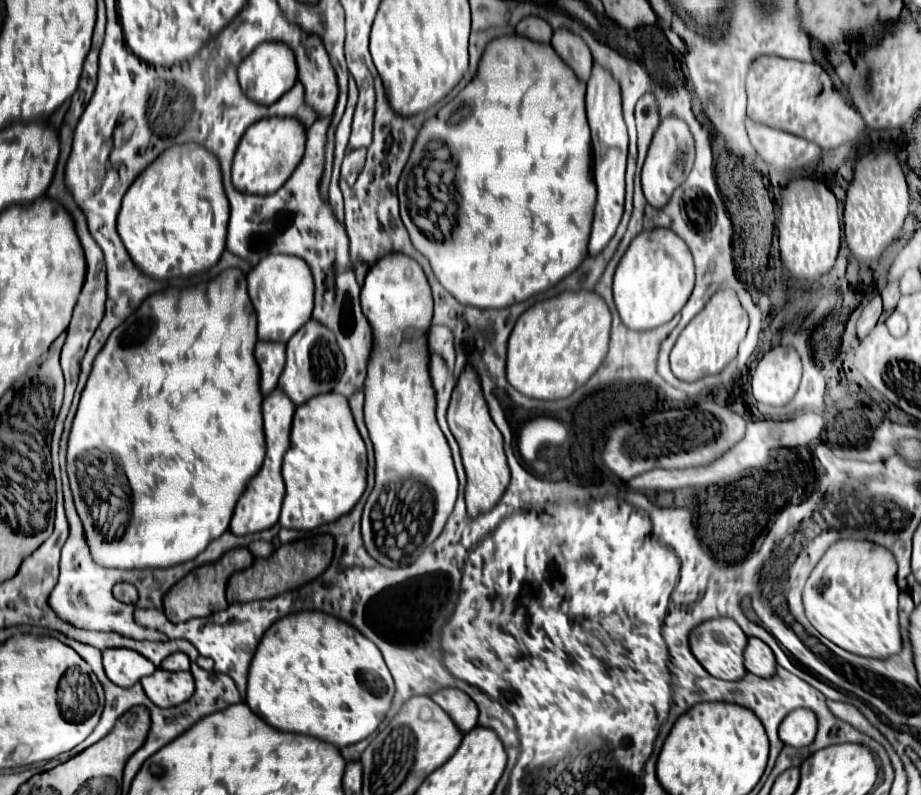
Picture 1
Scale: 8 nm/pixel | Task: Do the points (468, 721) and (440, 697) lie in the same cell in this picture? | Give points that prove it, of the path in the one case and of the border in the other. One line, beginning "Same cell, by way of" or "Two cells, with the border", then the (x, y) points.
Same cell, by way of (447, 707)

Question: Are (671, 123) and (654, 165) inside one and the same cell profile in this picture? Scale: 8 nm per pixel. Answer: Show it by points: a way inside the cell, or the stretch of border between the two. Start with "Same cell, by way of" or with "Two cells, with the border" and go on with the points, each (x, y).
Same cell, by way of (665, 156)

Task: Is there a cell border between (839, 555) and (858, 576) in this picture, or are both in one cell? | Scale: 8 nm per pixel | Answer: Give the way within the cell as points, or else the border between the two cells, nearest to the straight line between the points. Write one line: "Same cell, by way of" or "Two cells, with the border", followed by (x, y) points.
Same cell, by way of (847, 564)

